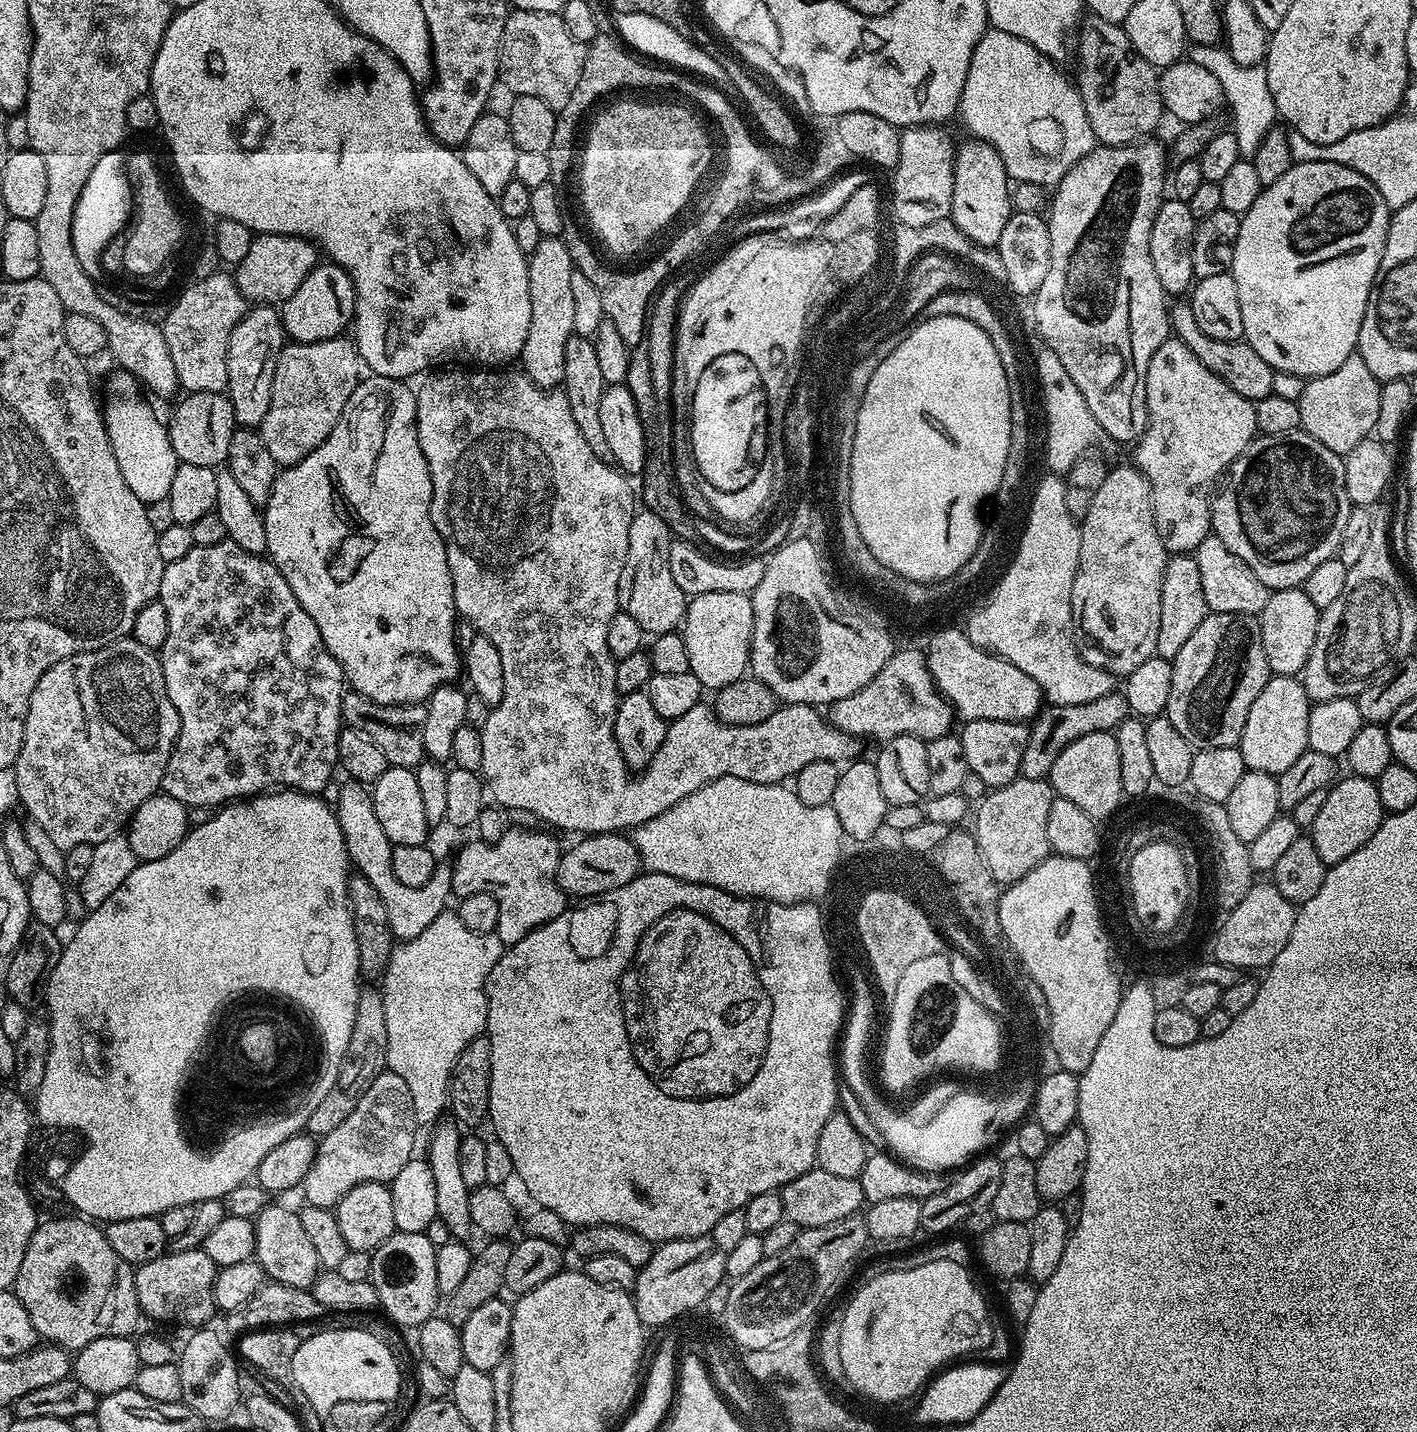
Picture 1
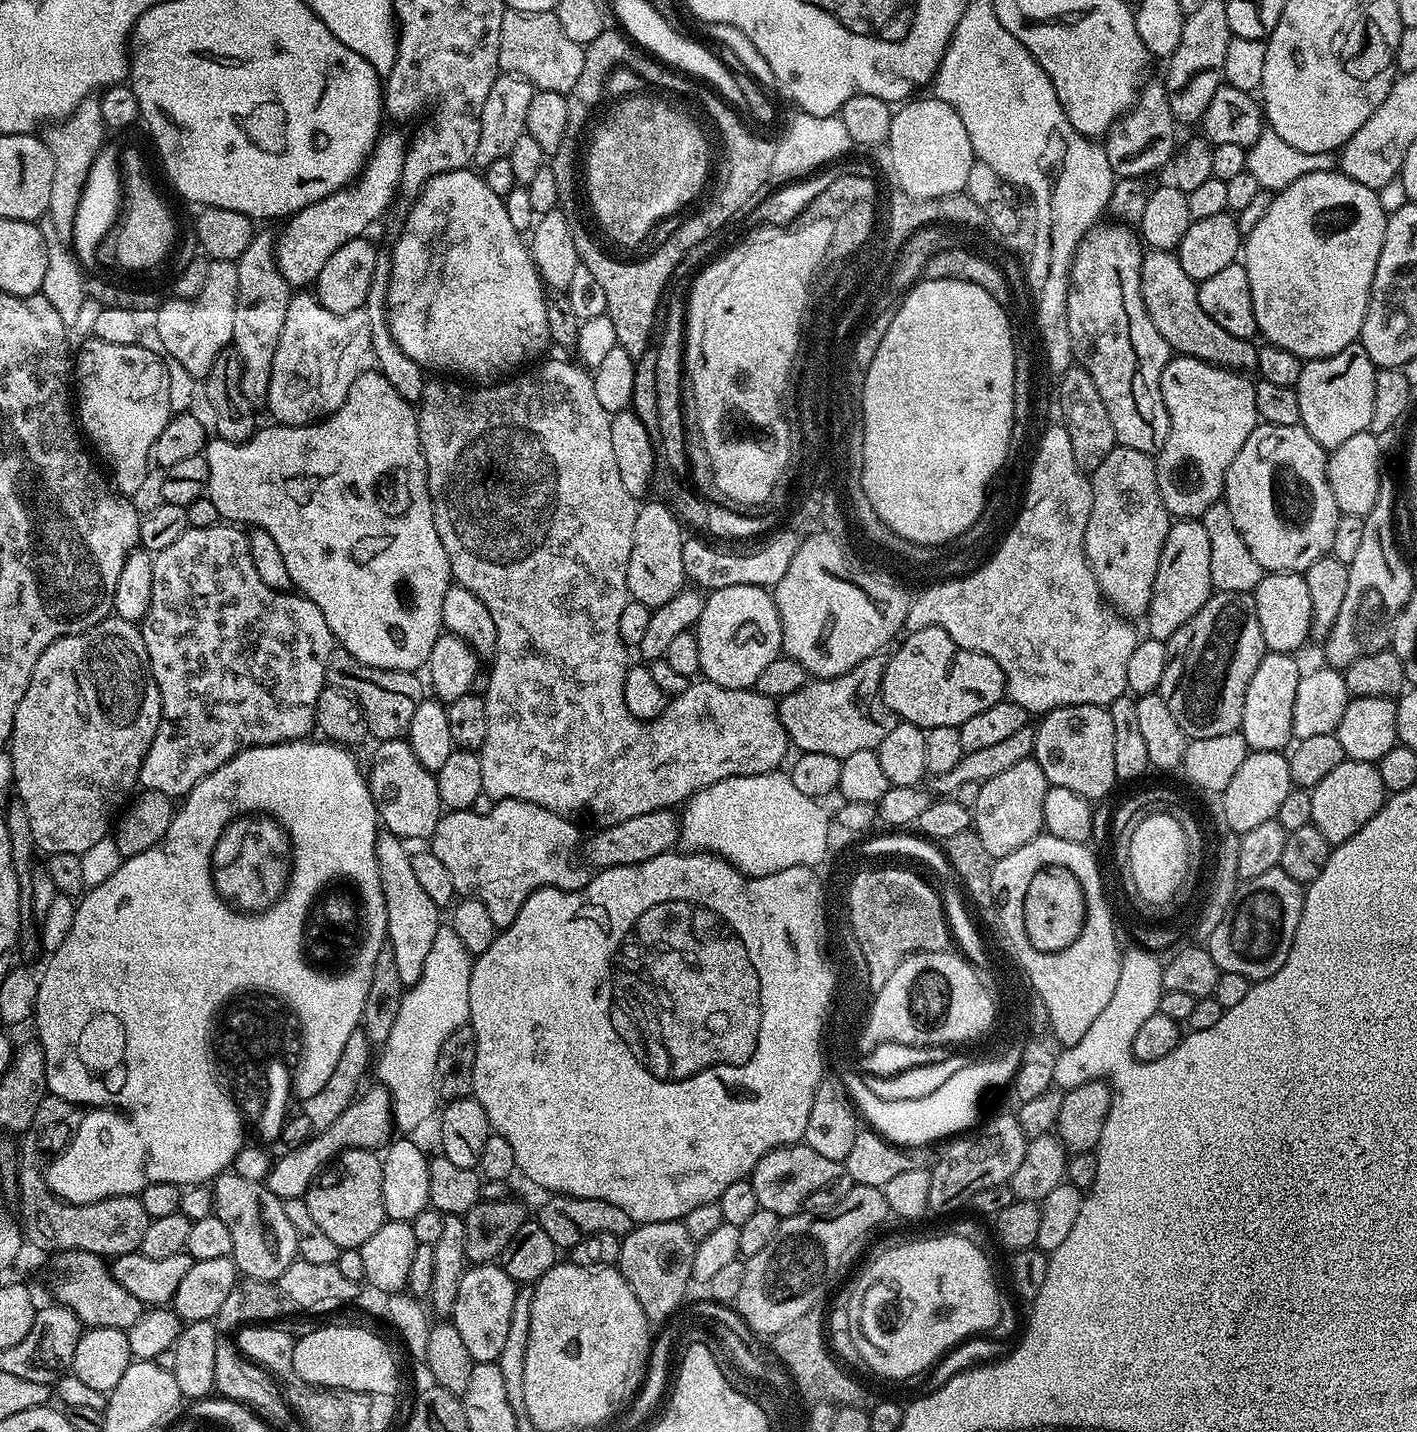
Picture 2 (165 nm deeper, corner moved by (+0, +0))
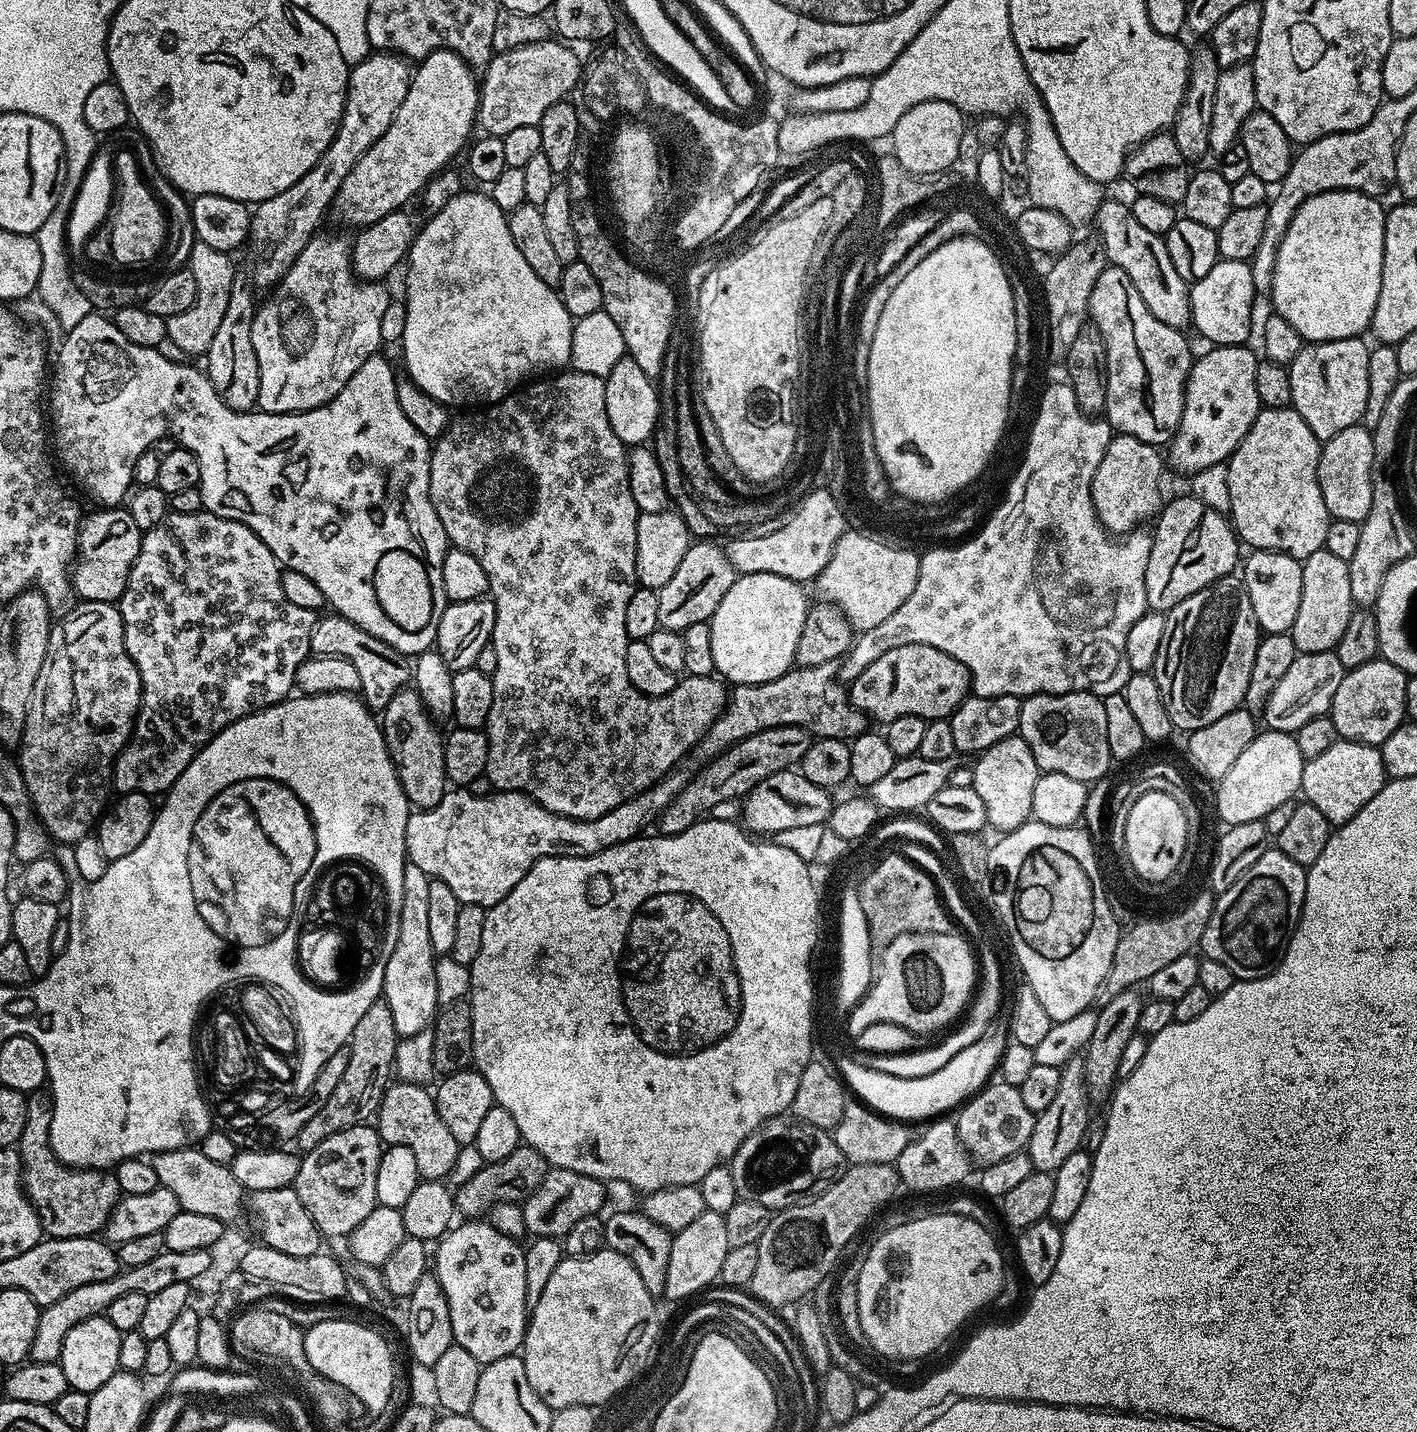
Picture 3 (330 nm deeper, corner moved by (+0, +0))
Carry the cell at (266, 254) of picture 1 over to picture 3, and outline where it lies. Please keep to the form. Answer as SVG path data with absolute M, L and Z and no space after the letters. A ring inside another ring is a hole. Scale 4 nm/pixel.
M445 48L431 52L415 65L408 81L406 98L402 98L402 106L398 106L398 114L394 114L394 122L390 122L386 134L382 134L382 138L378 138L378 142L358 158L358 166L346 174L346 182L342 182L334 201L334 212L346 223L353 224L353 229L359 230L378 222L378 218L386 218L386 214L401 211L411 196L418 195L459 151L461 153L465 149L473 135L472 124L474 128L477 123L476 110L479 106L478 76L473 68L457 52Z

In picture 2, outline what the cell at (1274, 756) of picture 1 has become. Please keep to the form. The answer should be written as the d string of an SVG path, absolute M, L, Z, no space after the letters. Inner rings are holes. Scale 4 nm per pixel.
M1265 651L1262 662L1258 662L1258 670L1254 670L1254 678L1250 678L1250 686L1246 686L1246 702L1242 706L1242 722L1238 730L1246 738L1251 751L1284 752L1293 743L1294 698L1298 694L1298 682L1302 675L1302 667L1296 659L1295 655L1287 652Z

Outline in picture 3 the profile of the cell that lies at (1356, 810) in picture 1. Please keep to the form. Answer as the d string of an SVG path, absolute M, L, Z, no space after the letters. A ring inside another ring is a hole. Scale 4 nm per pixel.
M1338 738L1334 746L1318 754L1318 758L1305 760L1300 792L1307 803L1326 814L1329 825L1339 826L1354 818L1354 814L1382 790L1384 783L1386 777L1377 745Z

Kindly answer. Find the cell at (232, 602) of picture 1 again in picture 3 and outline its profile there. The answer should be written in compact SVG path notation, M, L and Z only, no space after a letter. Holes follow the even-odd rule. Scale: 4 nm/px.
M201 510L194 514L178 514L169 511L160 524L154 525L152 529L141 535L138 558L134 558L128 585L118 601L124 623L126 650L140 675L140 713L136 715L136 724L132 728L132 736L127 746L120 751L110 769L110 780L114 788L114 783L116 783L117 793L167 793L172 783L182 774L182 770L190 766L193 758L200 753L201 748L212 739L215 733L234 722L245 719L253 709L277 704L293 691L298 666L302 666L302 662L307 660L311 653L310 634L314 630L318 616L310 610L302 610L302 606L294 606L294 602L286 599L286 594L283 593L280 585L281 571L281 564L274 558L266 542L262 542L262 538L254 534L254 530L230 518L218 518L213 512Z

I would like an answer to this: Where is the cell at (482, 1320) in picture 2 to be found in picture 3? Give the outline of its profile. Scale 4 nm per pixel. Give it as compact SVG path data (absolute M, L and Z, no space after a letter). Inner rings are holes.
M468 1218L440 1237L434 1248L434 1274L446 1294L450 1306L452 1339L478 1358L481 1366L498 1362L498 1358L517 1355L524 1342L524 1331L529 1328L530 1309L526 1306L526 1258L524 1248L513 1237L498 1234L484 1218Z

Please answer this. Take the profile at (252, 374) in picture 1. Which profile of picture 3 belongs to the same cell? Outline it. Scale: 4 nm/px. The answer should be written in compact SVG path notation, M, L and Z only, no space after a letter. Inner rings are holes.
M376 50L362 62L351 65L342 118L330 146L326 146L318 162L314 162L311 170L302 174L290 190L282 190L282 194L274 194L274 198L266 198L255 205L248 244L252 248L250 275L257 289L268 290L279 284L298 254L317 235L319 228L316 227L324 211L333 207L342 182L346 182L346 174L358 166L358 158L362 158L362 154L366 154L366 150L386 134L390 122L394 122L398 106L402 106L402 98L406 98L412 73L409 61L395 52Z

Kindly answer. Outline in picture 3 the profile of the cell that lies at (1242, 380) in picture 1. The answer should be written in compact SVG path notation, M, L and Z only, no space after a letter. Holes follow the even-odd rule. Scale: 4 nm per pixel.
M1103 199L1094 217L1098 224L1098 237L1104 243L1108 264L1114 268L1126 270L1130 282L1134 282L1134 290L1142 294L1142 302L1146 302L1146 310L1158 318L1166 326L1184 330L1192 323L1192 307L1190 306L1189 281L1184 280L1174 270L1174 262L1170 262L1170 254L1164 245L1164 237L1154 234L1139 225L1138 218L1131 207L1118 200Z

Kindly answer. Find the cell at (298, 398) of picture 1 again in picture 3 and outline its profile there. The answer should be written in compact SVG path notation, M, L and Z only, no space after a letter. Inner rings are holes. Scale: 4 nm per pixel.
M317 234L286 270L280 283L271 289L272 296L263 297L256 309L252 341L254 355L258 357L258 408L262 412L305 412L314 410L346 382L366 362L377 355L380 331L384 328L384 315L388 312L388 292L380 282L365 282L352 271L352 249L349 241L340 236Z

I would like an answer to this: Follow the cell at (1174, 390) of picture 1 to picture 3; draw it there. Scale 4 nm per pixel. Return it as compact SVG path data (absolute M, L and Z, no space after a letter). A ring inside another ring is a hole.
M1225 344L1223 346L1212 346L1207 350L1208 353L1204 357L1197 359L1192 365L1192 369L1188 371L1188 381L1184 383L1184 409L1182 410L1182 418L1180 425L1176 431L1176 435L1170 441L1170 449L1172 448L1172 460L1170 456L1170 464L1177 468L1180 472L1191 474L1194 472L1201 472L1206 470L1206 466L1214 466L1215 464L1222 464L1227 461L1232 452L1242 442L1242 438L1246 438L1246 434L1250 430L1250 426L1254 422L1254 418L1259 414L1262 407L1260 399L1258 398L1258 390L1254 386L1254 374L1256 373L1256 365L1258 363L1258 356L1251 352L1251 347L1241 346L1238 344Z

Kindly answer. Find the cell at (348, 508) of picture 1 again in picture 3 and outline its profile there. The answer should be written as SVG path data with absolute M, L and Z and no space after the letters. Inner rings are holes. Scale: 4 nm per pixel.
M91 314L74 329L63 333L64 341L61 342L60 353L56 356L56 369L53 372L51 369L50 372L50 391L46 396L46 412L50 417L50 436L54 441L55 459L61 469L64 467L76 479L77 486L82 491L88 492L90 499L97 500L100 508L115 508L123 505L130 492L128 487L132 488L134 484L133 472L139 456L151 449L159 436L164 436L169 432L170 435L176 436L177 445L190 449L198 458L200 467L198 487L204 503L203 511L213 512L218 518L230 518L234 522L242 522L242 526L254 530L254 534L258 534L258 538L266 542L266 546L281 566L290 572L306 574L306 578L310 578L310 582L314 582L314 586L322 590L325 605L335 615L354 622L354 626L362 626L362 630L386 642L386 646L390 646L395 652L401 652L405 658L415 658L421 652L429 651L435 645L438 622L442 618L444 608L449 604L446 590L442 586L442 558L448 552L450 545L428 493L430 462L432 461L430 441L422 434L418 434L418 429L406 419L406 414L402 414L402 406L398 406L398 390L396 389L398 373L392 369L391 362L384 357L384 354L366 358L366 362L362 362L362 366L354 370L350 382L346 382L346 386L342 386L342 390L338 390L338 394L334 394L330 402L314 410L239 412L230 410L230 406L222 402L218 390L214 390L210 382L207 371L195 372L196 368L192 364L171 364L170 357L160 356L162 354L160 348L147 348L130 342L130 338L126 338L126 334L118 330L115 319L108 317L107 320L104 316L107 315Z

